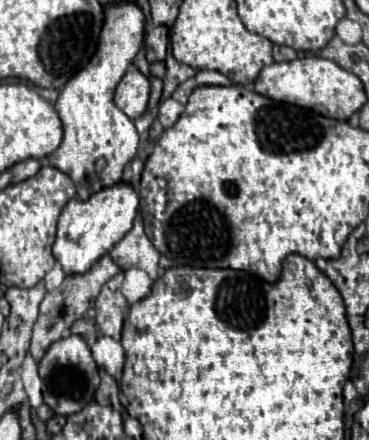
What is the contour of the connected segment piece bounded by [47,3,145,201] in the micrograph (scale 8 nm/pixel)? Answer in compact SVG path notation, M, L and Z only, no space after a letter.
M135 3L107 5L97 53L89 65L81 69L81 73L67 81L55 101L65 133L59 149L47 157L47 163L61 169L77 183L77 195L81 201L87 201L97 187L111 187L119 183L125 165L137 155L137 129L133 121L113 103L113 91L141 47L145 29L143 21L145 17Z

